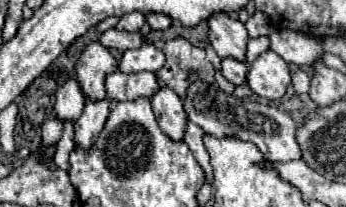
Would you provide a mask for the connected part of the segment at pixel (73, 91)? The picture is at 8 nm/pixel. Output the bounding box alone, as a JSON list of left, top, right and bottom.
[55,77,85,121]

